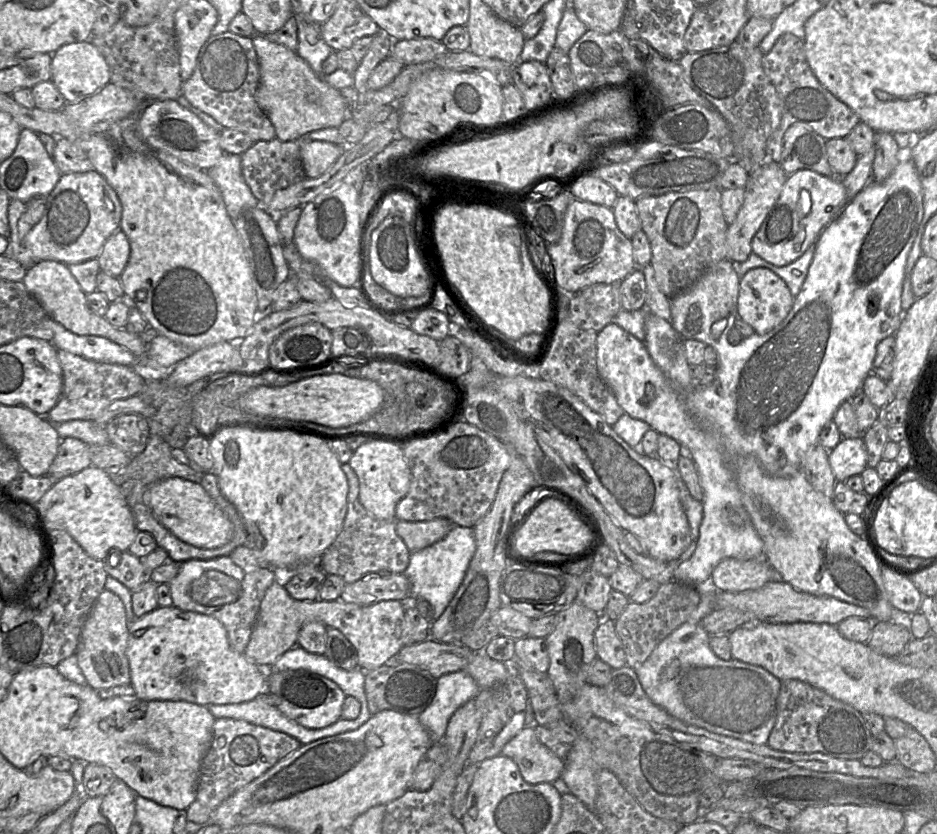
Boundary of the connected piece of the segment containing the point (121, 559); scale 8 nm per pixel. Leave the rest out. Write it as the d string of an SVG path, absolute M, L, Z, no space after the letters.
M129 551L118 552L119 555L109 554L105 570L131 591L136 590L145 580L146 571L139 557Z

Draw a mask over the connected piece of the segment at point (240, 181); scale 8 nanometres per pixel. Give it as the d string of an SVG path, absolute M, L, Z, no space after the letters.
M224 153L207 173L221 191L231 219L236 219L243 209L259 206L243 178L241 155Z

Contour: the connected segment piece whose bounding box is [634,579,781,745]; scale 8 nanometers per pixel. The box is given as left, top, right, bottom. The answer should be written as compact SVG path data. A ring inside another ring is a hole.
M711 579L709 583L695 587L700 595L696 609L686 622L657 645L643 664L634 669L640 684L654 704L687 724L704 728L715 734L765 745L776 723L781 681L760 666L735 659L722 660L713 653L709 644L711 636L701 626L701 621L715 609L716 592L721 591L713 587Z

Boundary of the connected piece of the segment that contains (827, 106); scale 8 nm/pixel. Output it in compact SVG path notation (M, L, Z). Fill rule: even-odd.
M791 33L781 35L769 53L763 55L763 70L774 86L781 105L781 121L766 143L769 162L781 161L784 134L791 125L808 126L825 140L845 138L861 121L846 104L824 88L811 70L805 55L804 40Z

